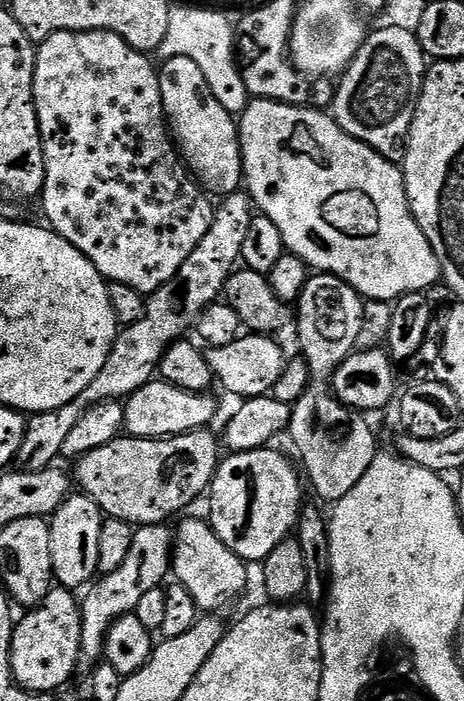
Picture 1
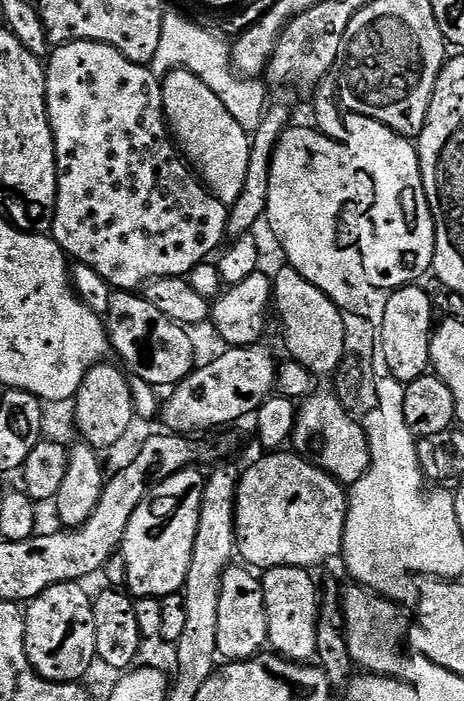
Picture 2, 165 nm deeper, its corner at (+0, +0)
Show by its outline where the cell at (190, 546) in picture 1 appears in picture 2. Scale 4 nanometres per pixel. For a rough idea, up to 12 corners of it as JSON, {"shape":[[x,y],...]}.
{"shape":[[233,563],[218,601],[217,650],[228,662],[268,644],[261,577]]}

